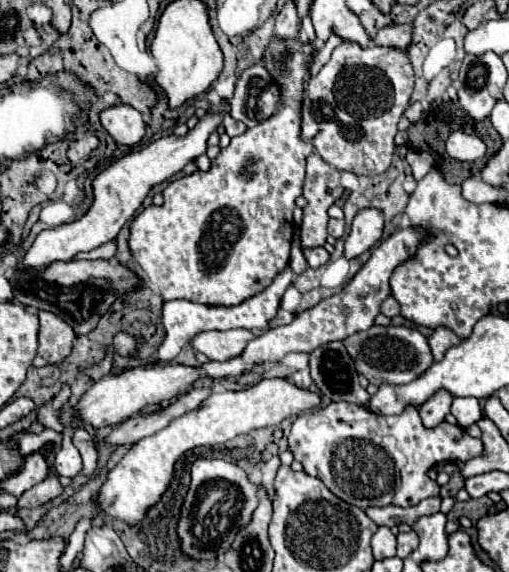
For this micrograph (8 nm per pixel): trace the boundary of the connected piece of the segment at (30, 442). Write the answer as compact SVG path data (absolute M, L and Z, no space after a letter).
M44 431L44 433L40 433L40 435L32 435L32 433L16 433L18 437L20 437L20 445L22 445L22 449L24 449L24 455L28 455L28 453L32 453L32 451L36 451L42 443L46 443L46 441L56 441L56 443L60 443L60 439L62 439L62 435L60 433L56 433L56 431Z

